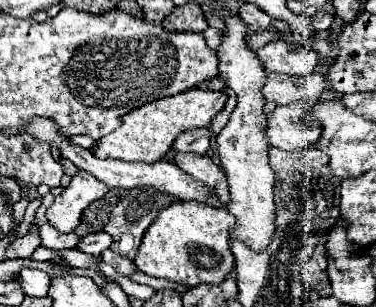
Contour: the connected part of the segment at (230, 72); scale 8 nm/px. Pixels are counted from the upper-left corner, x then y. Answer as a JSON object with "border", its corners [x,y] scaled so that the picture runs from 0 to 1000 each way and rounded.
{"border":[[[601,52],[601,98],[580,163],[580,221],[585,248],[601,261],[601,280],[628,300],[633,339],[612,378],[612,397],[574,450],[574,476],[612,599],[617,658],[606,664],[606,684],[633,710],[633,730],[612,762],[660,788],[670,808],[702,808],[729,762],[729,554],[713,534],[718,463],[702,436],[707,378],[697,365],[702,313],[691,300],[707,261],[707,235],[686,195],[686,176],[649,137],[660,111],[665,98],[633,52]]]}

